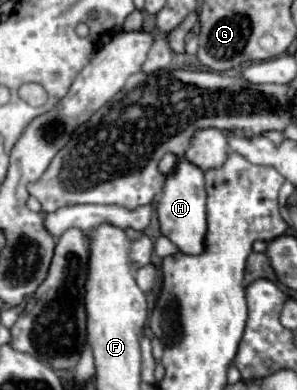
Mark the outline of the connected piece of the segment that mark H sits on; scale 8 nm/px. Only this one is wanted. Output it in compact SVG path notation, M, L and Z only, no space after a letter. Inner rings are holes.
M167 153L161 159L159 169L165 175L163 195L159 197L159 203L157 203L161 233L169 237L181 251L189 255L197 255L197 251L201 251L201 239L205 239L205 223L207 223L203 171L191 161L187 161L187 157L175 155L175 153Z

